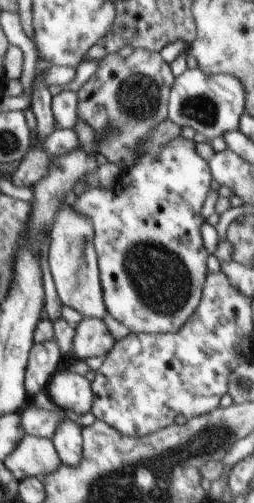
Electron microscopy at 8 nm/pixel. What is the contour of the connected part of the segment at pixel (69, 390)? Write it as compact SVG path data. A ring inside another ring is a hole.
M68 370L56 372L47 386L47 393L59 409L71 410L79 416L92 409L94 392L91 382Z

